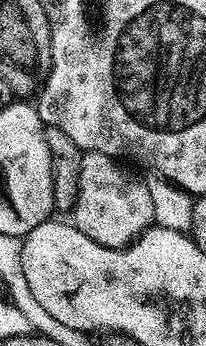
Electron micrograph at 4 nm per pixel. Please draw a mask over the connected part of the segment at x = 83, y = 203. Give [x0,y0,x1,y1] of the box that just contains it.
[70,150,154,248]

